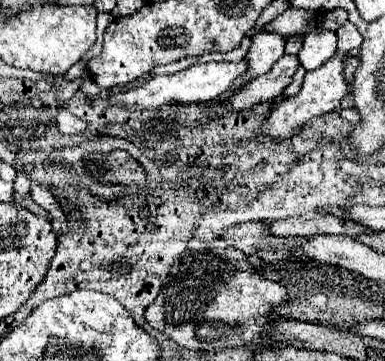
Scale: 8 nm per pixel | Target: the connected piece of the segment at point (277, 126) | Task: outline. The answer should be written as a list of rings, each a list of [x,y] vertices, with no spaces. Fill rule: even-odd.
[[[347,21],[345,25],[341,25],[337,29],[337,37],[339,37],[339,47],[337,47],[337,53],[335,57],[331,57],[327,63],[323,63],[319,69],[315,71],[307,71],[305,73],[305,81],[299,89],[297,95],[291,95],[283,101],[279,101],[269,117],[265,117],[265,123],[263,123],[263,129],[261,133],[273,141],[283,141],[283,139],[289,139],[293,135],[297,135],[303,125],[315,117],[321,117],[329,111],[337,111],[341,107],[341,99],[345,93],[349,93],[349,83],[343,79],[343,59],[345,59],[345,53],[351,51],[353,47],[359,47],[361,45],[361,33]]]

